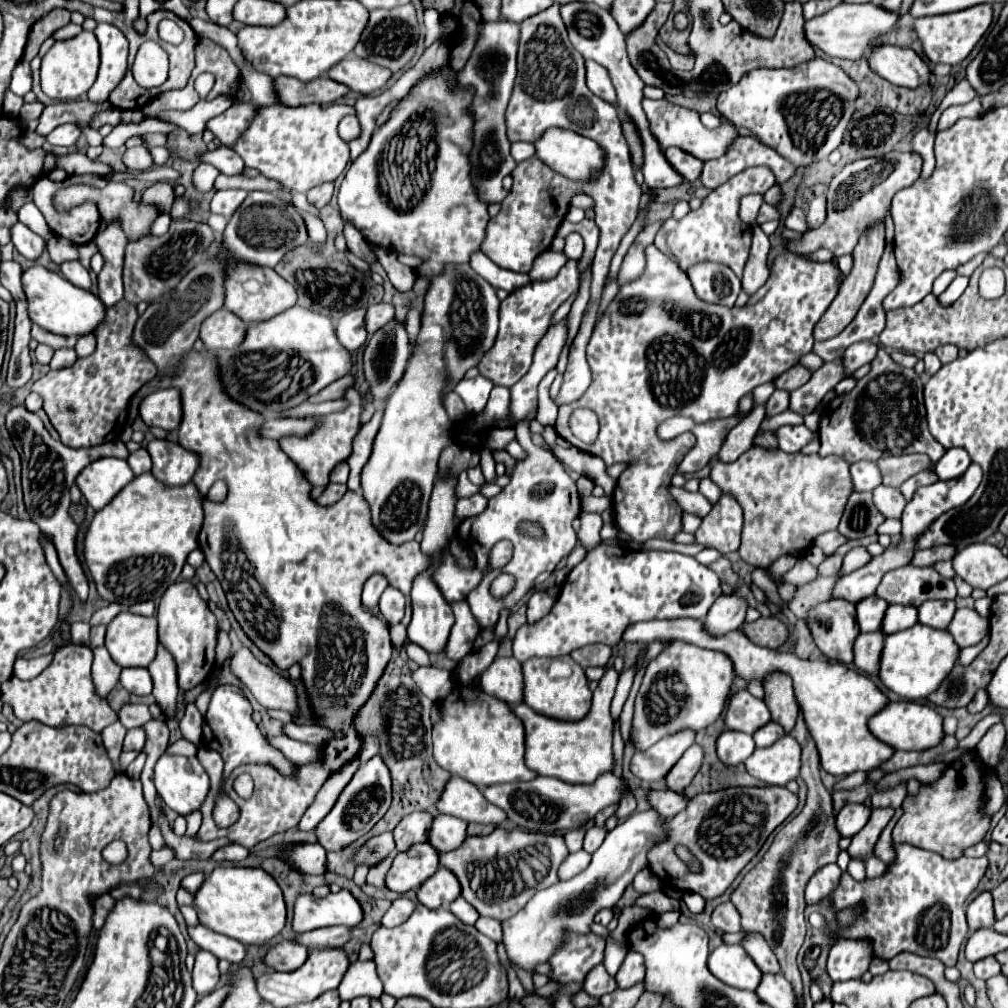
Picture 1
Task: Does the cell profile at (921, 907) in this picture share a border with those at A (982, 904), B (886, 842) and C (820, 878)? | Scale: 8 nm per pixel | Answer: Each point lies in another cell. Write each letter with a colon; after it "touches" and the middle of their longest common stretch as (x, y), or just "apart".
A: touches (966, 919)
B: touches (895, 854)
C: touches (837, 886)

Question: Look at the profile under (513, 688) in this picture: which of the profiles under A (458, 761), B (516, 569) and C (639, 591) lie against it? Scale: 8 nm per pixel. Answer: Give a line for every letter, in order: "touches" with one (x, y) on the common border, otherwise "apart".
A: touches (494, 697)
B: apart
C: touches (516, 659)

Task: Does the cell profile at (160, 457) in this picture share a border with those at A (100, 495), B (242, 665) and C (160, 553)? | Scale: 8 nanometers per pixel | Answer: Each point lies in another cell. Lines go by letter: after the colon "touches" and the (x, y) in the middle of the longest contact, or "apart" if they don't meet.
A: apart
B: apart
C: touches (168, 485)

